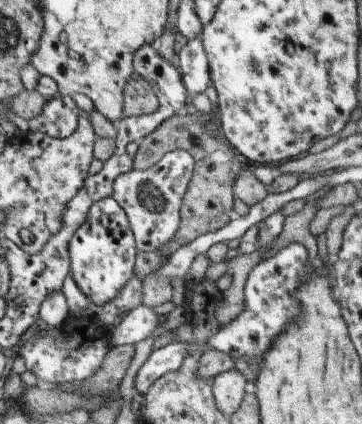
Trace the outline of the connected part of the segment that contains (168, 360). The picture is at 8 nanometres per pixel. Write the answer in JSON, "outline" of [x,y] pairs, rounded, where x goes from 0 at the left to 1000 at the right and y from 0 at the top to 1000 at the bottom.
{"outline":[[[503,804],[478,807],[448,823],[431,823],[420,830],[412,847],[381,875],[381,887],[370,899],[373,927],[398,934],[414,908],[428,903],[448,884],[464,877],[492,875],[519,837],[525,809]]]}

